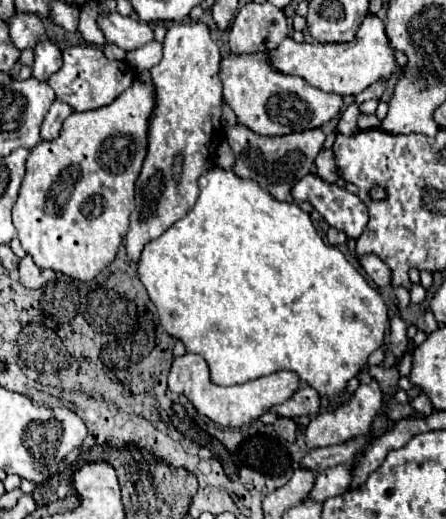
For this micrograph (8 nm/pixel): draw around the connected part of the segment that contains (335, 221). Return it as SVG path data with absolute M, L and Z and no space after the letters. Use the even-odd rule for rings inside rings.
M307 175L295 183L291 195L295 201L311 203L319 215L347 237L357 239L367 225L367 207L345 187L323 181L319 175Z

